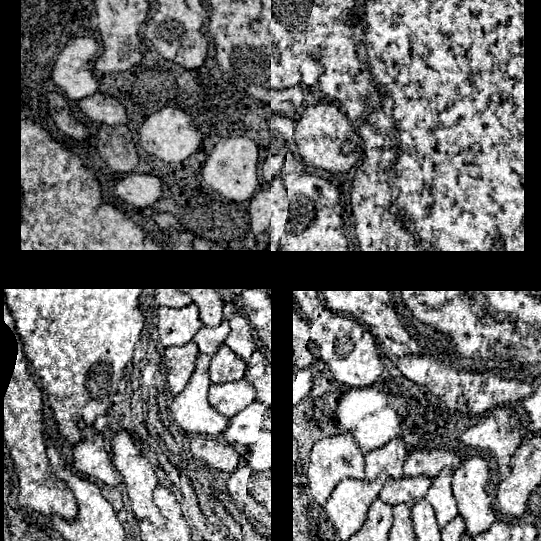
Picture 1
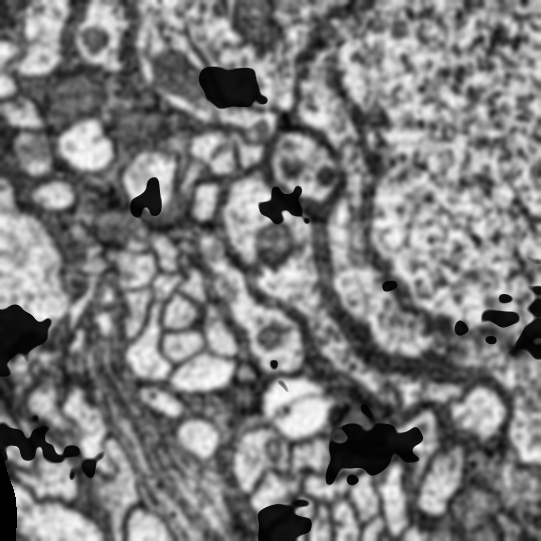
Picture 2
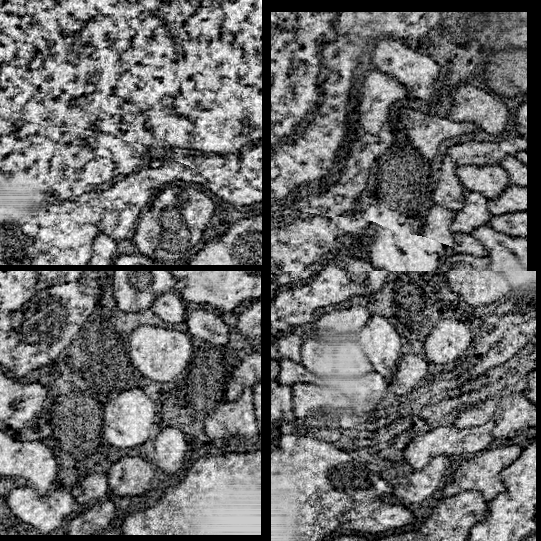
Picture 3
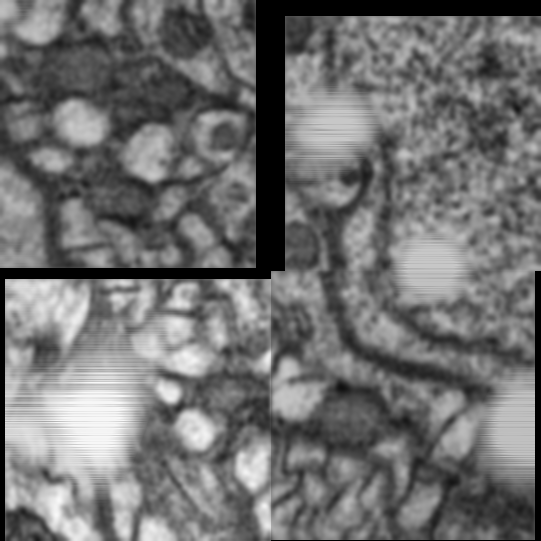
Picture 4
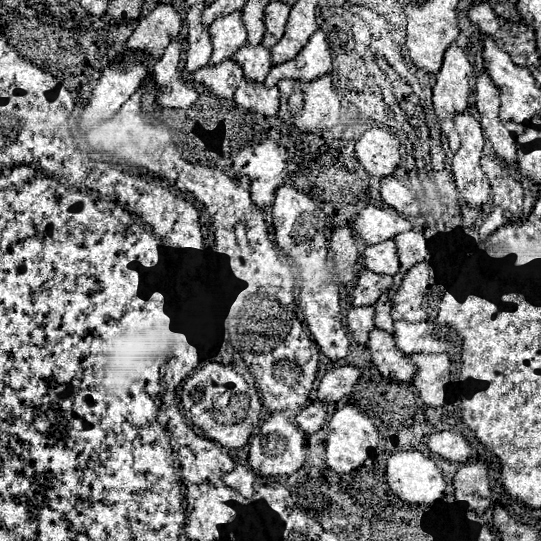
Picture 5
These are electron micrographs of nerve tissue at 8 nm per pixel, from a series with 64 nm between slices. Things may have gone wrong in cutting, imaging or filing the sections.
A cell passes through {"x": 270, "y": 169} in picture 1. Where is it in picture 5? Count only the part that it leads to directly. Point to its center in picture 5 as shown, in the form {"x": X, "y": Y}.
{"x": 310, "y": 418}

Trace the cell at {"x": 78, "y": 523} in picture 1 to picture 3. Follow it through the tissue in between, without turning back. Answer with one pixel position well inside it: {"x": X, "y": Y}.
{"x": 482, "y": 472}

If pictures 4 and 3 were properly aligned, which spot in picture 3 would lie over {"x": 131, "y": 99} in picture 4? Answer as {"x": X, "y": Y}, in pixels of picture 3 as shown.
{"x": 108, "y": 377}

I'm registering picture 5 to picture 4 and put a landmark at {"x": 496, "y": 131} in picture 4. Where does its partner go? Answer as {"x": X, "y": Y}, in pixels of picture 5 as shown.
{"x": 43, "y": 420}

